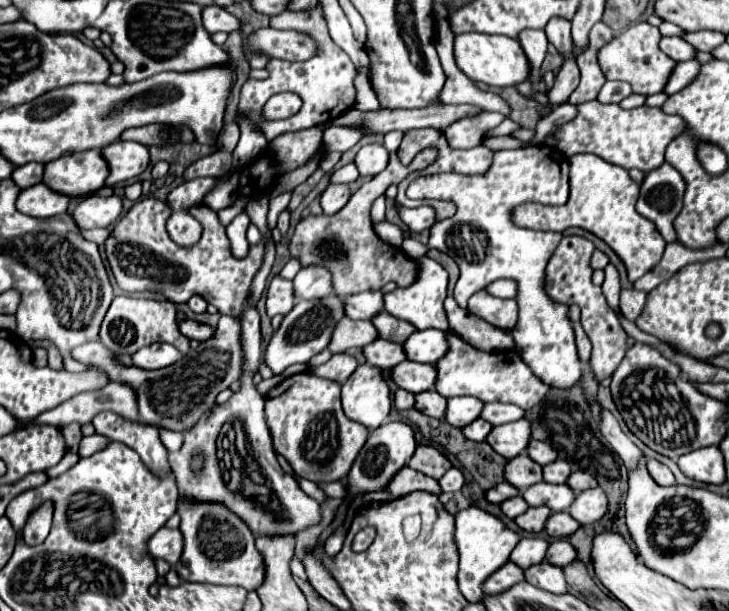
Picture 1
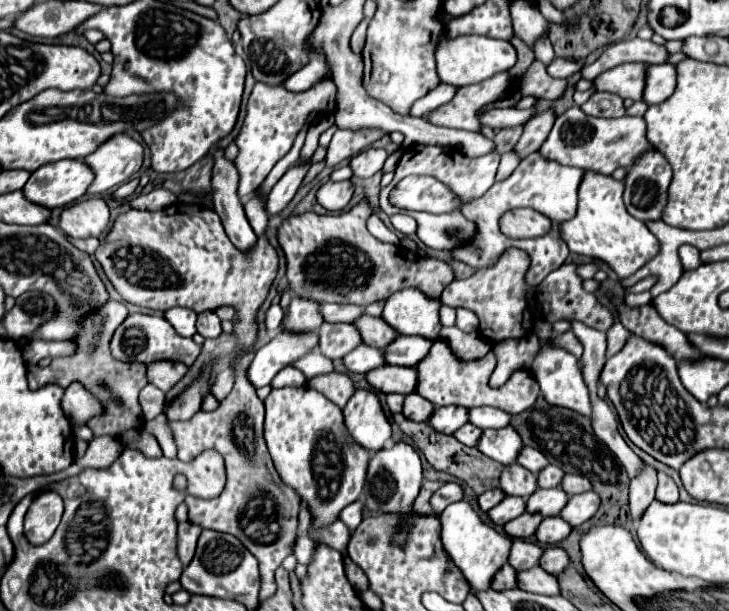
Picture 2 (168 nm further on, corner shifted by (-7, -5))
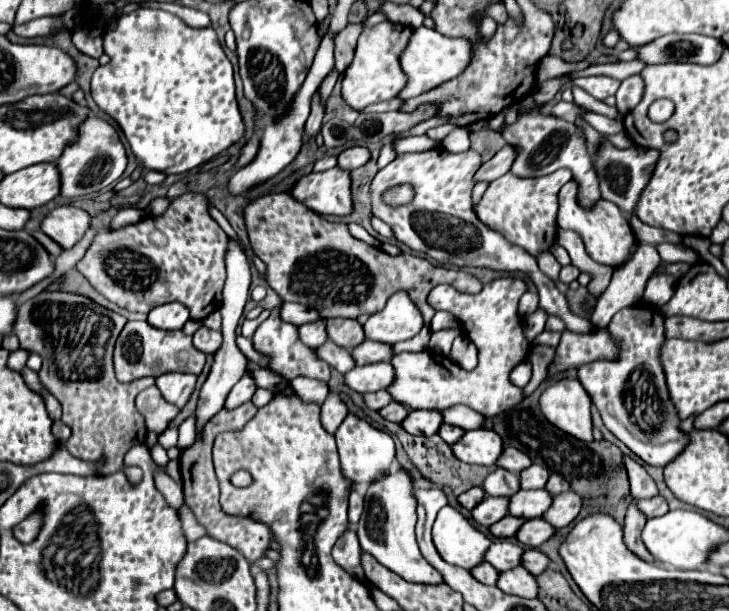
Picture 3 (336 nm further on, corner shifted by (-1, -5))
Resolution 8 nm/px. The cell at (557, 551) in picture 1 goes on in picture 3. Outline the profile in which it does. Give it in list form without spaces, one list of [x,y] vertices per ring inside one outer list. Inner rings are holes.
[[[527,548],[525,556],[521,556],[521,566],[533,576],[539,576],[547,568],[547,564],[549,564],[549,558],[535,548]]]

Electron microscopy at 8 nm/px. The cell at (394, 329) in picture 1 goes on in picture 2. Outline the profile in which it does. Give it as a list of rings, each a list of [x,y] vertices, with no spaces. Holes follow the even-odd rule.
[[[363,314],[355,326],[359,328],[363,342],[373,346],[373,348],[387,348],[387,344],[391,344],[391,340],[395,340],[399,334],[395,332],[395,328],[391,328],[383,318],[375,318],[369,314]]]

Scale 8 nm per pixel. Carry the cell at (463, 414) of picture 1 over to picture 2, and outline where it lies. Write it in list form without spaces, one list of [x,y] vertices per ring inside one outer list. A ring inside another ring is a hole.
[[[443,406],[443,408],[435,408],[429,424],[443,434],[453,434],[455,430],[459,430],[463,424],[467,424],[467,408],[459,408],[459,406]]]

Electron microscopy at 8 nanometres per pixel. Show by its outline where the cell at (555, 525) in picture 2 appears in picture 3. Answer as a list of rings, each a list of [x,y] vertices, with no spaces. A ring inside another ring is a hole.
[[[533,518],[533,520],[525,520],[523,526],[517,530],[515,538],[529,548],[537,548],[541,546],[545,540],[549,540],[553,536],[553,526],[549,522],[545,522],[543,518]]]

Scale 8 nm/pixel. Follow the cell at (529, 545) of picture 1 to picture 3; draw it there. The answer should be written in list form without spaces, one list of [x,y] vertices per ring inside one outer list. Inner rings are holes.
[[[495,540],[485,552],[485,562],[489,562],[495,570],[503,572],[521,564],[523,548],[511,540]]]

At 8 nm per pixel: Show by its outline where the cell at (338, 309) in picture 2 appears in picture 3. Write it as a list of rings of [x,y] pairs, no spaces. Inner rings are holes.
[[[281,302],[281,306],[279,306],[279,318],[285,320],[285,322],[289,322],[289,324],[301,326],[301,324],[319,320],[319,314],[317,314],[313,308],[305,308],[303,304]]]

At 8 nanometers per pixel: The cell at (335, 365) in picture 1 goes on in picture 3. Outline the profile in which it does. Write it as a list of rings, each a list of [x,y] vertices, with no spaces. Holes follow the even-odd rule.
[[[329,392],[325,404],[321,406],[321,424],[329,434],[335,434],[337,428],[341,426],[341,420],[347,416],[347,406],[341,402],[339,394]]]

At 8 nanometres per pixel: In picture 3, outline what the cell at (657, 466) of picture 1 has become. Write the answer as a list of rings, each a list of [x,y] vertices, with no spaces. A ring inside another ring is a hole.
[[[655,496],[649,500],[639,500],[637,506],[641,508],[641,512],[645,512],[647,518],[657,518],[657,516],[663,516],[665,512],[669,512],[669,506],[667,506],[665,498],[661,498],[661,496]]]

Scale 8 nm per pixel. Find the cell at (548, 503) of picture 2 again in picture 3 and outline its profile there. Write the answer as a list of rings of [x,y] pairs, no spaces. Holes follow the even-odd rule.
[[[519,490],[509,498],[509,514],[517,518],[539,518],[551,506],[553,496],[547,490]]]

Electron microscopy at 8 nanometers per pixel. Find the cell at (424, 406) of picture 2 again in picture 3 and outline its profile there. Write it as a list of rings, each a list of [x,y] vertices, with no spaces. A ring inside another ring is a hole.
[[[391,402],[391,404],[387,404],[385,408],[381,408],[379,414],[381,414],[385,420],[389,420],[389,422],[401,422],[401,420],[407,416],[407,410],[405,410],[405,406],[401,406],[399,402]]]

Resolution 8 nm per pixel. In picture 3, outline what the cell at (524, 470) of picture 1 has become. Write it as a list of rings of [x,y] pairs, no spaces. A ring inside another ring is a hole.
[[[495,468],[483,482],[483,492],[489,496],[505,496],[511,498],[517,490],[519,490],[519,476],[509,472],[509,470],[501,470]]]

